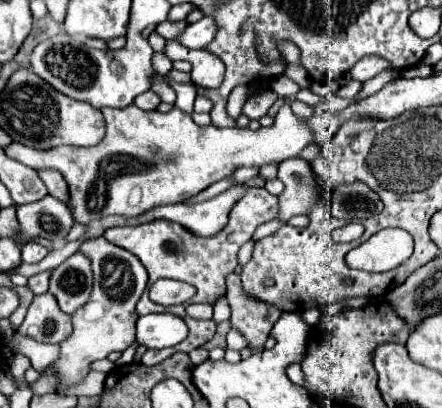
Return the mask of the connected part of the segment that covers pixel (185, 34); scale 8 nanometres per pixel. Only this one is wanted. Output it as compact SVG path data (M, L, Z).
M203 17L201 21L187 25L187 27L175 37L175 41L179 41L181 45L185 45L185 47L189 47L189 49L205 49L205 47L211 43L211 39L213 39L215 33L217 33L217 27L215 27L213 19Z

